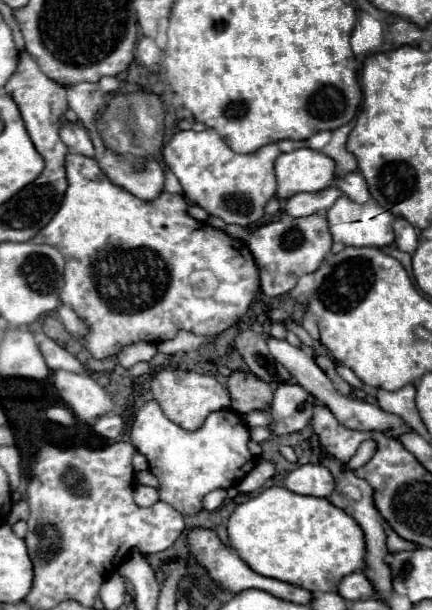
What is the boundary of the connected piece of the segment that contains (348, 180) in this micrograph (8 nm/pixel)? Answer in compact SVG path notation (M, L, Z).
M352 171L352 173L346 173L344 177L338 179L338 185L336 185L348 199L356 201L356 203L364 203L370 199L370 193L366 189L366 181L360 173Z

